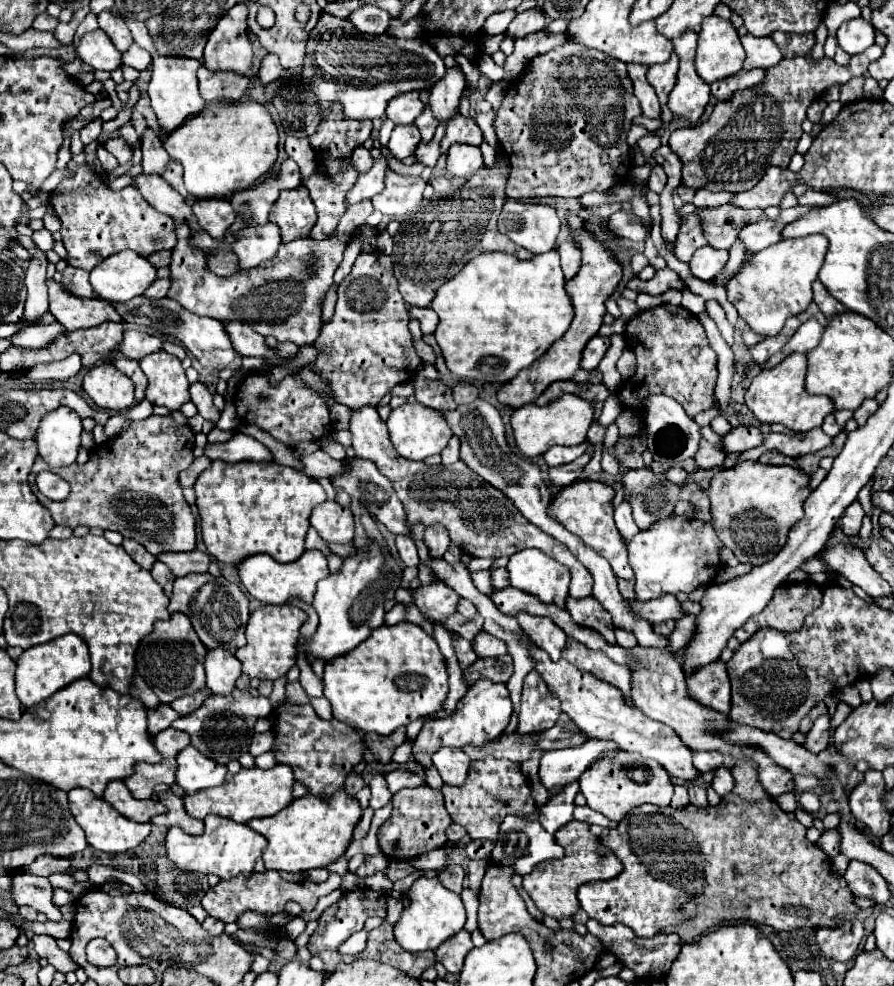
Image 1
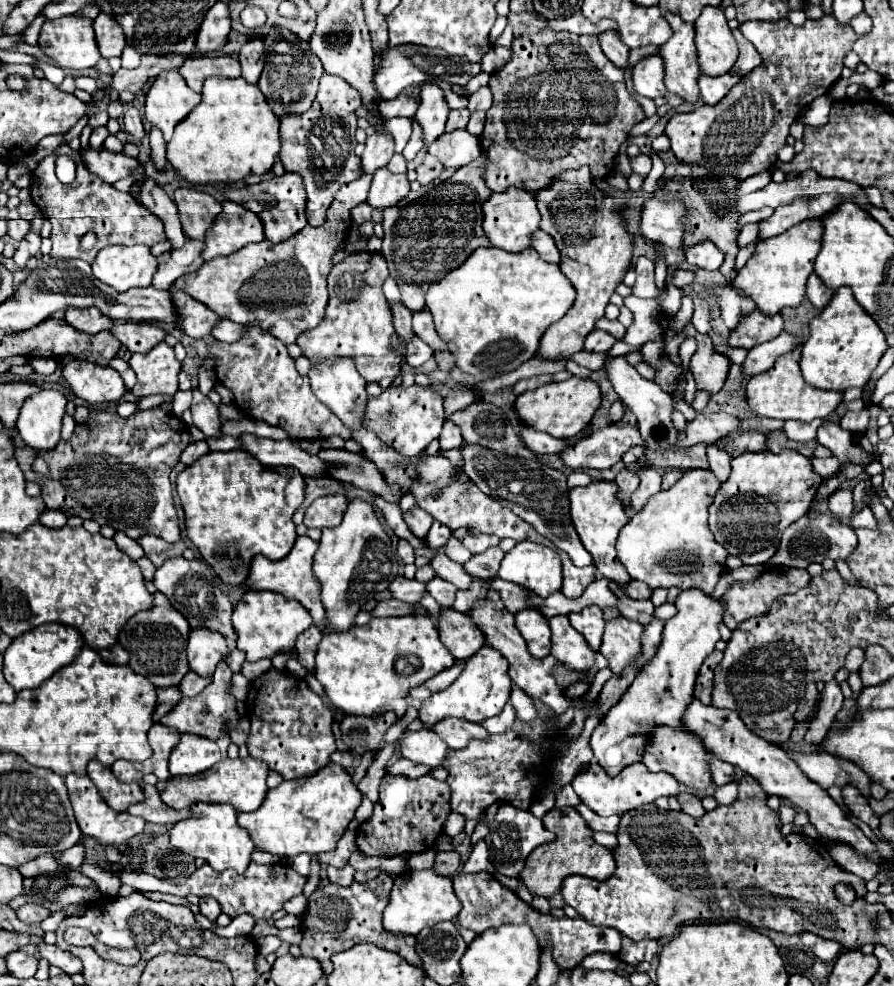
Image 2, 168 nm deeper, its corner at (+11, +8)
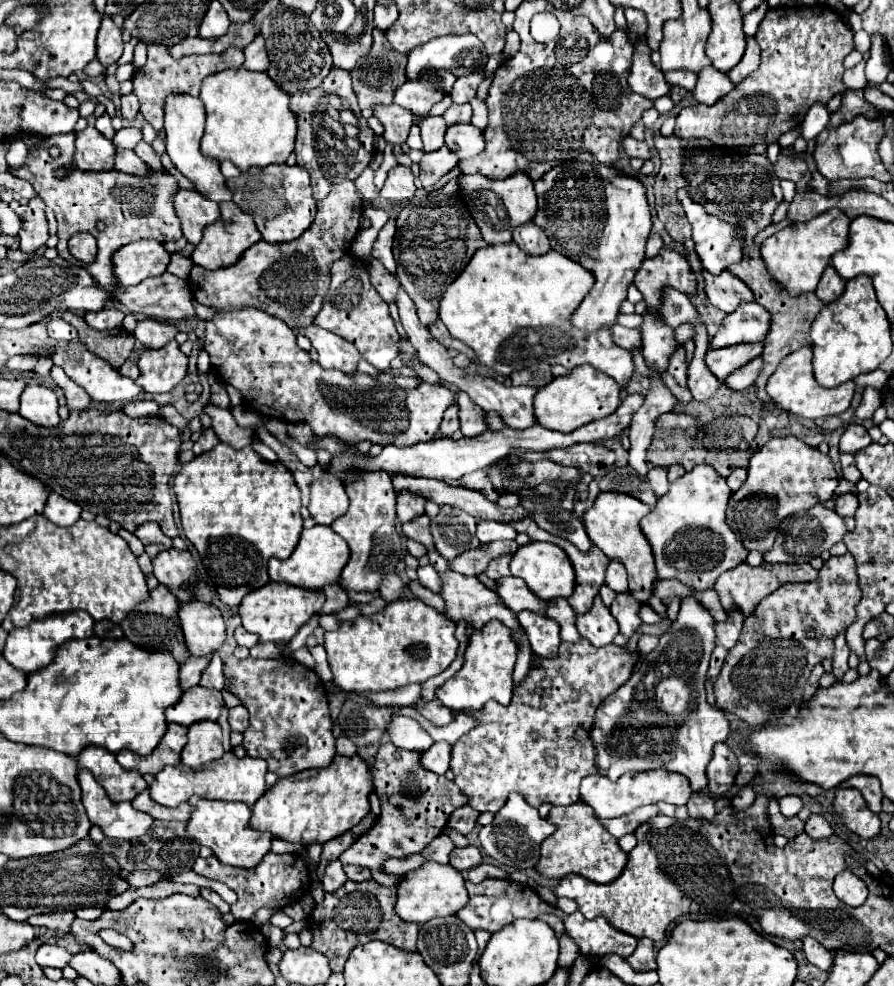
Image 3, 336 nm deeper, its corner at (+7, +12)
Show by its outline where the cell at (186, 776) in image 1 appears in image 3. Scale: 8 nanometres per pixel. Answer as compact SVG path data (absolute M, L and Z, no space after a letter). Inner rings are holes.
M197 721L189 725L189 741L181 753L181 763L199 769L205 763L211 763L223 757L223 733L215 721Z

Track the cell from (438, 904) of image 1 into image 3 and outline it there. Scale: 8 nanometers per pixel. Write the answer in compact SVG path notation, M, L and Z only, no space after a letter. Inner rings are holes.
M427 861L423 867L409 871L405 879L397 885L395 911L403 921L427 923L433 917L449 917L467 905L467 889L463 873L455 871L451 865L441 865Z

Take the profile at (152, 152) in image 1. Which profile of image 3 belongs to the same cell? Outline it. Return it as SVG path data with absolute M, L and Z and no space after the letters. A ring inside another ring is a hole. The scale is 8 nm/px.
M129 93L125 97L121 97L121 115L127 121L133 121L139 113L139 99L135 97L135 93Z

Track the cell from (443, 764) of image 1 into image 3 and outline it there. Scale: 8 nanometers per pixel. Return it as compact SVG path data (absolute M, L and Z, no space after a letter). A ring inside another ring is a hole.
M393 715L391 725L387 727L389 741L401 749L411 749L411 751L427 751L433 745L433 739L429 733L419 725L417 719L405 717L405 715Z

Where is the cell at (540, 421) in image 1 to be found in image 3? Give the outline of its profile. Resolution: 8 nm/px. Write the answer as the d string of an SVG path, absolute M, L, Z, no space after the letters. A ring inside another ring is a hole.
M583 365L573 369L571 373L563 377L555 377L549 385L539 389L535 395L535 419L539 425L563 433L571 433L577 427L603 419L621 405L621 387L613 377L607 377L605 373L599 373L591 365Z

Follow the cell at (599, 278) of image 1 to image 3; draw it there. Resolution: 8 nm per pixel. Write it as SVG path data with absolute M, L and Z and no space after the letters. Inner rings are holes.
M581 153L581 157L565 161L563 165L553 167L541 179L537 179L535 191L539 209L537 215L533 217L533 223L547 233L551 249L591 269L591 273L597 279L593 289L587 293L587 297L575 311L573 325L587 331L611 327L617 321L619 307L627 297L627 289L633 283L635 273L639 271L639 265L645 259L645 243L651 233L651 211L643 183L635 175L627 175L613 165L599 165L599 161L591 157L591 153Z

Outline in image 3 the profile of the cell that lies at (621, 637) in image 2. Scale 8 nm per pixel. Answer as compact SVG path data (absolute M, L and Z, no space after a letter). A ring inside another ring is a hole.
M629 591L617 593L617 597L611 603L611 615L617 619L621 633L627 637L631 637L641 625L637 611L639 611L639 601L635 601Z

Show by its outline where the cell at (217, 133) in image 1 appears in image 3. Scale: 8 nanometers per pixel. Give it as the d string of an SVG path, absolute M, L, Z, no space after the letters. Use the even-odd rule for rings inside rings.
M245 67L225 69L203 81L199 99L207 111L205 135L201 139L205 155L219 161L229 159L241 171L247 171L251 167L285 163L293 153L297 121L289 109L289 95L267 73L247 71Z

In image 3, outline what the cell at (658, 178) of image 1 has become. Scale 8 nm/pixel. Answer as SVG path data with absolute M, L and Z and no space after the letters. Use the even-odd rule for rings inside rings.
M631 135L623 137L621 149L623 149L629 157L639 157L639 159L645 159L645 161L649 159L649 147L647 147L647 143L645 143L645 141L637 141L637 139L633 139Z

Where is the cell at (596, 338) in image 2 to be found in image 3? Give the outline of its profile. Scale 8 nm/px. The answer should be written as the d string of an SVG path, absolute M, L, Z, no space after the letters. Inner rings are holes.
M615 323L615 325L611 327L611 331L613 331L613 339L615 339L615 343L617 343L619 347L629 349L631 353L633 353L633 351L641 351L643 341L641 341L641 333L639 333L637 329L627 329L627 327L621 327L621 325Z

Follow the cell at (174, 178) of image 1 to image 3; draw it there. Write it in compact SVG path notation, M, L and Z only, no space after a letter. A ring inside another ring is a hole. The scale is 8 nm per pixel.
M151 45L147 63L135 71L133 75L133 93L141 101L139 113L159 131L163 127L163 105L169 95L197 95L201 81L207 75L225 71L225 69L239 69L243 65L243 51L237 47L229 47L223 53L209 53L209 55L189 55L183 59L173 59L169 47Z

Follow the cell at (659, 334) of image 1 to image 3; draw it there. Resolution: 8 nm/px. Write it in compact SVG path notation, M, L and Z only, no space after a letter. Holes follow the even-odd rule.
M763 343L755 345L733 345L725 349L709 349L707 351L707 367L715 373L719 381L723 381L727 375L731 375L735 369L747 365L747 361L759 357L763 351Z

